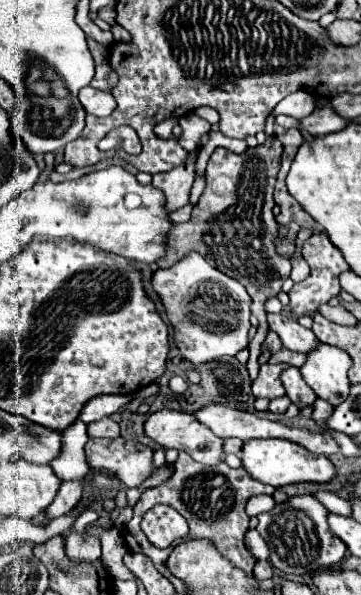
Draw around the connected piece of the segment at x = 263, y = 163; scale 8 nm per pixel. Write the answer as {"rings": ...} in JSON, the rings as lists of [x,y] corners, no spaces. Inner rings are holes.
{"rings":[[[278,143],[248,147],[238,155],[224,147],[214,149],[206,167],[206,189],[200,201],[194,205],[190,221],[172,225],[166,255],[156,261],[158,267],[170,267],[192,249],[202,253],[212,267],[238,279],[246,287],[248,295],[252,297],[252,315],[256,315],[258,321],[266,319],[266,301],[278,295],[292,269],[290,261],[276,253],[280,229],[272,213],[272,193],[276,173],[280,169],[280,151],[282,147]]]}

